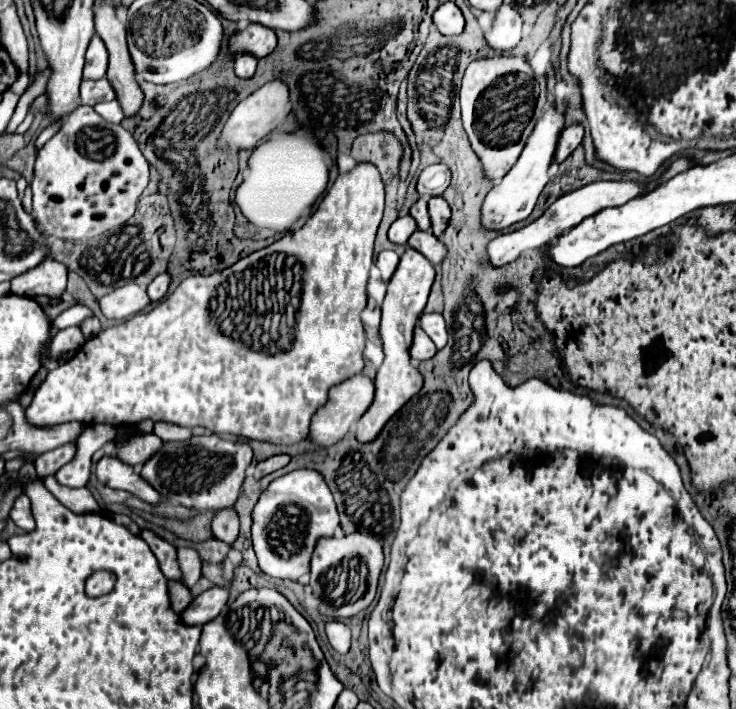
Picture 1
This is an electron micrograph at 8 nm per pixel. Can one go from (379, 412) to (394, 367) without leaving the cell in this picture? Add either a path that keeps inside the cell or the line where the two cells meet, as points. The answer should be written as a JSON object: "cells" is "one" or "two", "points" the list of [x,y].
{"cells":"one","points":[[387,407]]}

